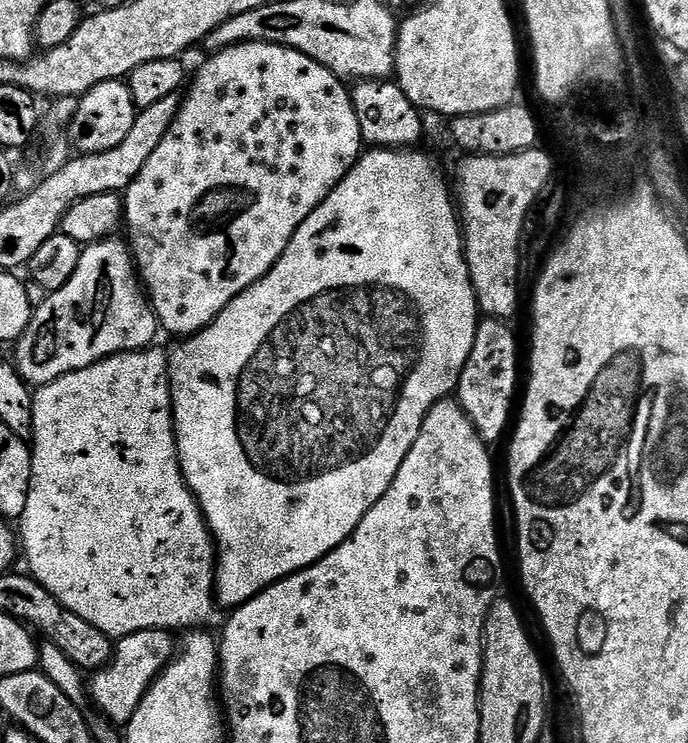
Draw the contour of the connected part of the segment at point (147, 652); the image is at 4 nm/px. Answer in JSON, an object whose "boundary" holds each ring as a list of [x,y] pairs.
{"boundary":[[[141,626],[138,634],[115,641],[112,657],[103,668],[90,676],[90,700],[95,711],[113,726],[127,726],[145,692],[163,672],[174,655],[171,631],[160,626]]]}

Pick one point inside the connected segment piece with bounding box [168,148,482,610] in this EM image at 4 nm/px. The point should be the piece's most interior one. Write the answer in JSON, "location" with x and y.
{"location":[335,409]}

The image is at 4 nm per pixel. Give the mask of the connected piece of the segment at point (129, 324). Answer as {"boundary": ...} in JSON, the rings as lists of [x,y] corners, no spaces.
{"boundary":[[[109,238],[87,245],[81,251],[78,270],[74,278],[62,286],[62,290],[47,293],[44,301],[35,305],[30,326],[15,341],[14,363],[17,372],[29,385],[49,384],[74,370],[94,366],[99,360],[117,356],[123,352],[138,352],[149,347],[158,333],[156,315],[140,283],[129,245],[123,239]]]}

